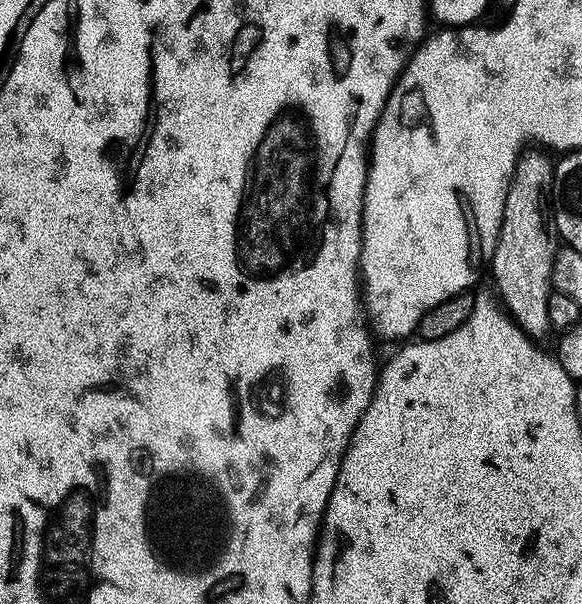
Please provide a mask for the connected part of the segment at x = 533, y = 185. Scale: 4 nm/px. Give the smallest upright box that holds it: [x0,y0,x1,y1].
[489,154,557,338]

